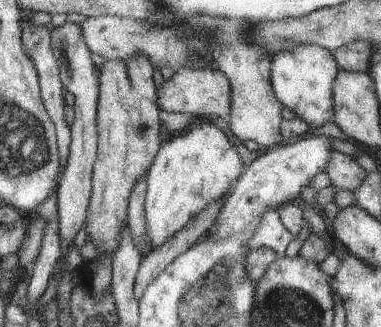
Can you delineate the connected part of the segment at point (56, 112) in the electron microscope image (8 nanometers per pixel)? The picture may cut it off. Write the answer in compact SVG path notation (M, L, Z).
M27 23L23 30L24 48L38 69L40 86L42 89L42 98L44 104L46 105L47 111L50 113L50 116L54 121L58 133L58 146L60 147L62 164L65 168L66 161L70 158L72 129L70 128L70 125L67 124L67 118L65 118L65 104L63 104L65 87L61 79L60 65L54 54L52 44L52 31L49 30L49 28L47 28L45 25L32 23Z

